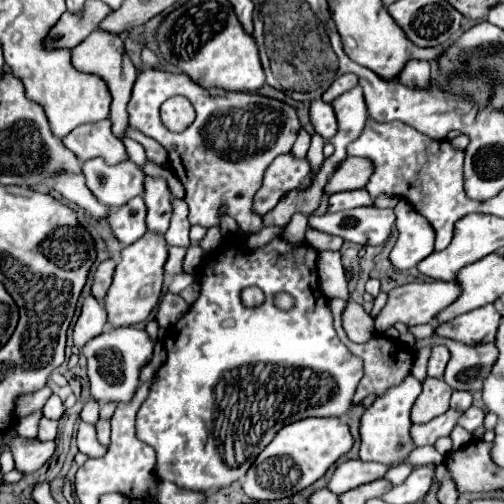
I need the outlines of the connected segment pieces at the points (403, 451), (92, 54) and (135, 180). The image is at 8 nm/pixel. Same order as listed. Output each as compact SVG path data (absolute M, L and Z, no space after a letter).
M406 376L402 384L388 388L380 398L374 400L370 408L366 408L360 422L360 436L362 436L360 458L362 460L392 464L392 462L404 460L414 450L412 440L408 436L408 428L412 426L410 408L420 392L422 392L422 384L414 376Z
M94 30L88 38L84 38L84 42L80 42L72 50L72 66L80 72L100 76L108 84L108 90L112 94L112 110L110 110L112 132L114 132L114 136L124 138L126 136L126 104L130 100L132 86L136 82L136 68L124 52L124 42L118 36L112 36L110 32Z
M88 160L84 164L84 178L90 188L90 192L108 208L120 208L134 196L144 194L144 172L134 164L134 162L124 162L116 166L104 164L104 160Z

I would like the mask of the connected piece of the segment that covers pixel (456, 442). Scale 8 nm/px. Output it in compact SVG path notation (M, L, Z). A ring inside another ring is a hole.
M456 426L456 428L454 428L454 432L450 434L450 440L452 440L452 450L454 450L454 452L458 452L458 450L466 448L466 446L468 446L468 442L472 442L472 440L474 440L474 436L472 436L470 432L464 432L464 428Z

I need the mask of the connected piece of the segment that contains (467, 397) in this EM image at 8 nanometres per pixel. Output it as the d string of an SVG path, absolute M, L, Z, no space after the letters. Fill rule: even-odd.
M454 392L450 400L450 408L458 412L466 412L472 404L472 394L470 392Z

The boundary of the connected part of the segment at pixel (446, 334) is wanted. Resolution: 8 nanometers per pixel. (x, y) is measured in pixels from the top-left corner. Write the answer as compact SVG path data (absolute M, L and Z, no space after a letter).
M492 304L482 306L478 310L456 316L454 320L436 328L436 334L442 338L450 338L462 344L486 344L494 342L496 330L500 324L500 314Z

